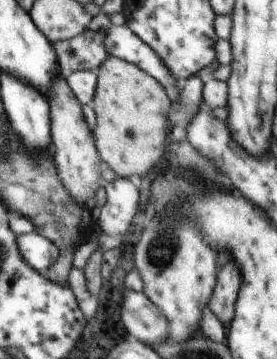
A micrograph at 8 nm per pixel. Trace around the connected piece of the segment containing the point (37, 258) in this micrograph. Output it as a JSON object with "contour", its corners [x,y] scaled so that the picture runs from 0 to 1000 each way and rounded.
{"contour":[[[137,649],[65,655],[58,685],[65,685],[65,702],[72,702],[87,730],[148,763],[209,724],[202,682],[188,680],[177,663],[159,663]]]}

